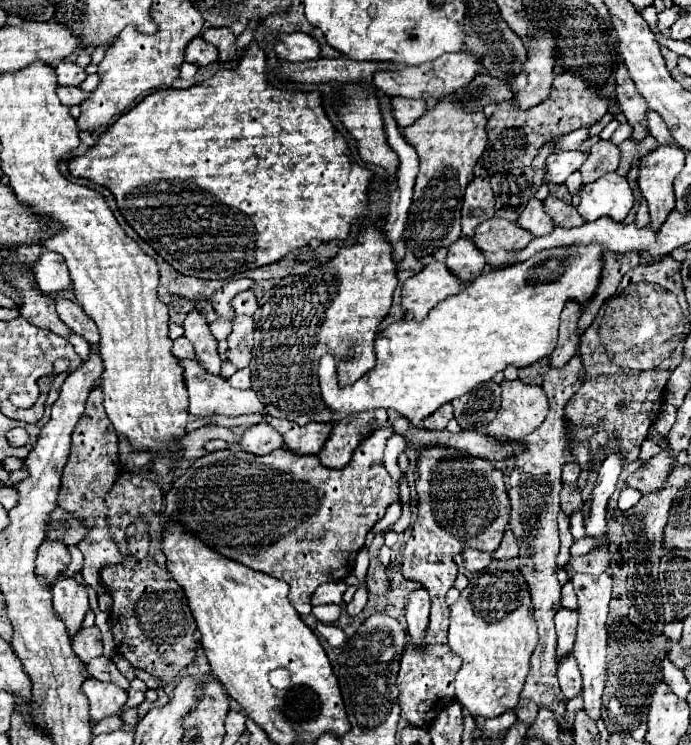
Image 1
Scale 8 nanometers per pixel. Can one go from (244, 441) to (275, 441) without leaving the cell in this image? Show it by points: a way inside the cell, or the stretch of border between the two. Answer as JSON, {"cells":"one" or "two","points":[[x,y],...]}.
{"cells":"one","points":[[267,434]]}

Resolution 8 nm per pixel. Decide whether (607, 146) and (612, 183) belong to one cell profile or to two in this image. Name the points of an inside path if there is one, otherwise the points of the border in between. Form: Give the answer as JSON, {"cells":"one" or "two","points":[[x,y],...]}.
{"cells":"two","points":[[583,185],[595,182],[595,180],[598,180],[599,178],[601,178],[601,176],[606,175],[607,172],[617,171]]}

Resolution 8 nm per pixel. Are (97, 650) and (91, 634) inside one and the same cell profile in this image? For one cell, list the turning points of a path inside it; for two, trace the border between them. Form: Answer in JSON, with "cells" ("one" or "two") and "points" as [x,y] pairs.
{"cells":"one","points":[[90,643]]}

